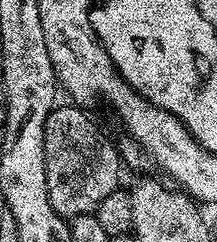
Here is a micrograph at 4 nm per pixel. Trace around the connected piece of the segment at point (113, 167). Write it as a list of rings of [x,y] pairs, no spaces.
[[[74,103],[66,104],[70,105],[59,104],[57,107],[51,109],[48,119],[44,123],[44,171],[46,172],[46,179],[48,181],[48,199],[52,203],[52,207],[61,215],[61,217],[63,217],[63,219],[85,217],[97,211],[100,207],[100,203],[102,203],[108,195],[112,195],[112,191],[114,189],[119,188],[120,181],[118,181],[118,176],[120,176],[121,173],[124,173],[124,166],[118,156],[118,151],[115,144],[112,141],[110,143],[109,139],[106,138],[100,130],[98,130],[97,123],[94,122],[84,110],[82,110],[85,108],[79,107]]]

